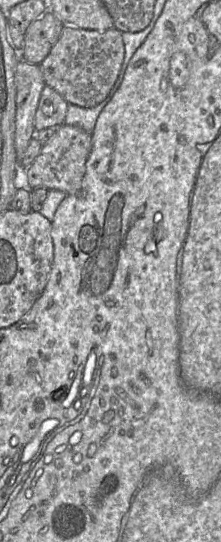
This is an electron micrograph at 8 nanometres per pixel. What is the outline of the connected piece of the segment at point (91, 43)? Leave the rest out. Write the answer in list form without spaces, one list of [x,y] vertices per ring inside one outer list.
[[[64,25],[58,41],[39,66],[45,85],[58,92],[68,104],[92,108],[108,96],[118,78],[124,55],[122,32],[115,27],[96,31]]]

